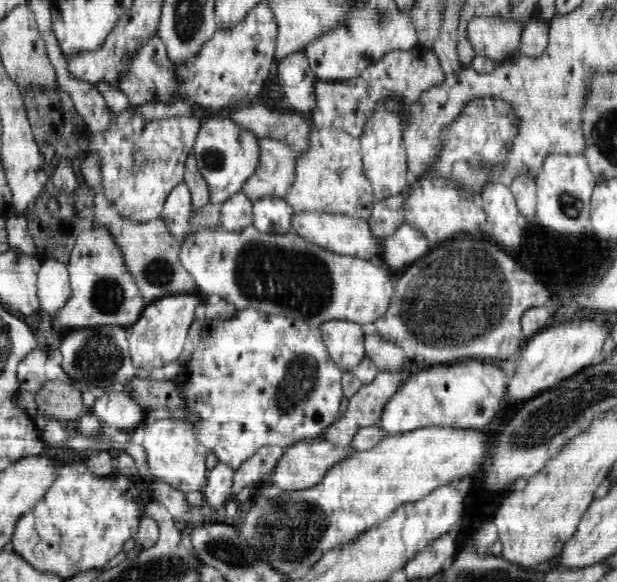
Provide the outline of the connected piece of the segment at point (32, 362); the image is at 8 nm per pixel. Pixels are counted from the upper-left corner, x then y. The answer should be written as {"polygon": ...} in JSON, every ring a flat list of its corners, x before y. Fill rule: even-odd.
{"polygon":[[38,347,27,354,17,366,17,377,22,391,33,395,42,388,46,379,46,367,49,366,46,349]]}

